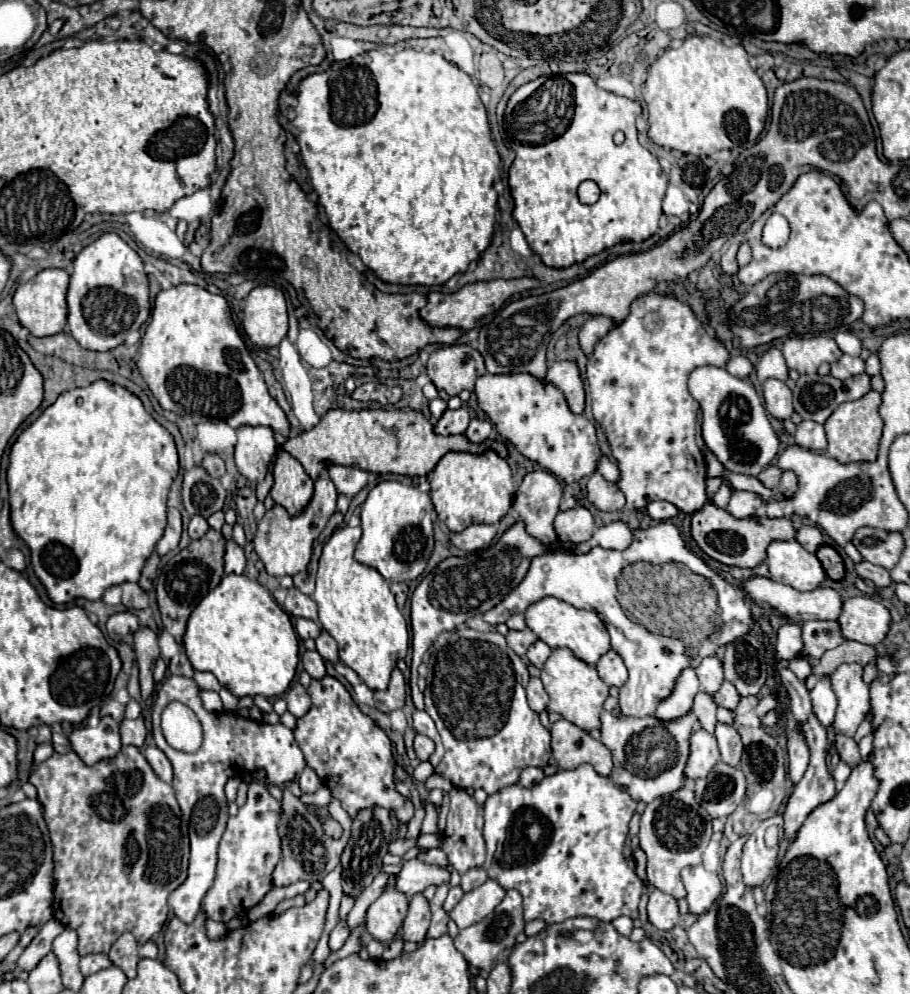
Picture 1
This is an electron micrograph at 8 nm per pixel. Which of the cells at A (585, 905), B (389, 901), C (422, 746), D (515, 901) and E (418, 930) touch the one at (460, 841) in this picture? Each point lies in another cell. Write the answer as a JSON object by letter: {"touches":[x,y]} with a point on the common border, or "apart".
{"A":{"touches":[483,837]},"B":"apart","C":"apart","D":"apart","E":"apart"}

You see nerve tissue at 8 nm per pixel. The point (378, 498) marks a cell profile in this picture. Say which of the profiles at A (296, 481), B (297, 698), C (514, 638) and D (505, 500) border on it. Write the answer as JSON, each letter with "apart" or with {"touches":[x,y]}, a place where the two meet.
{"A":"apart","B":"apart","C":"apart","D":{"touches":[433,505]}}

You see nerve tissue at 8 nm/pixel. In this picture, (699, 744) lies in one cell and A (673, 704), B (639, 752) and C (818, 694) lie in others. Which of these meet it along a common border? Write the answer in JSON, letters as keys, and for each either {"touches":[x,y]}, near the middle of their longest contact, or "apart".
{"A":"apart","B":{"touches":[688,758]},"C":"apart"}

